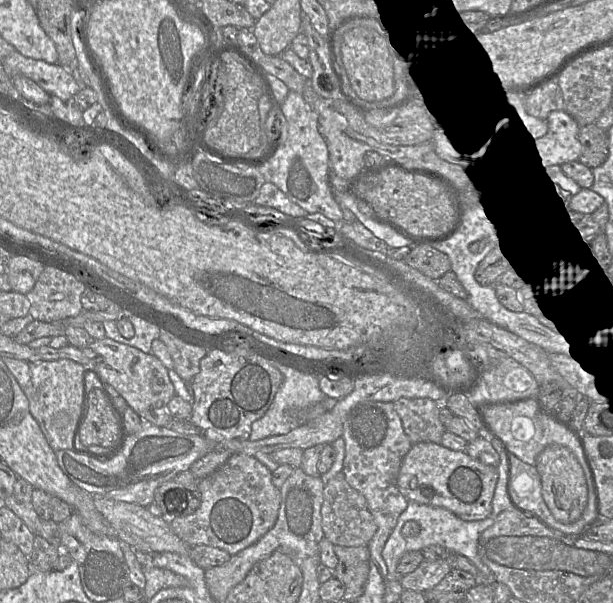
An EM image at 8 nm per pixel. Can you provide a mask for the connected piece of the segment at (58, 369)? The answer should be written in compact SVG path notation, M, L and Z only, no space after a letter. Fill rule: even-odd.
M70 359L29 363L31 380L23 389L29 409L54 452L71 450L74 429L84 408L84 375L89 369Z

